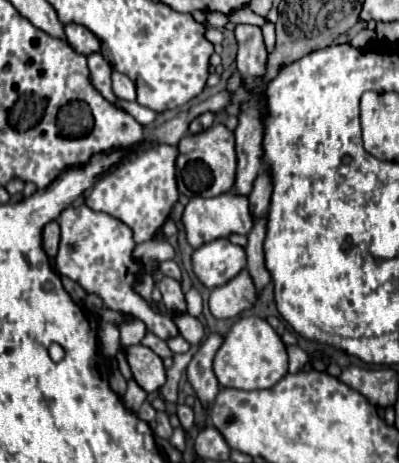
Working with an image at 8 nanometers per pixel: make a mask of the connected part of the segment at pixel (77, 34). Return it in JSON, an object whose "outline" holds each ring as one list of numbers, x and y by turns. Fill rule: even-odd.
{"outline":[[67,24,65,26,65,36,67,36,69,44,73,46,73,50,79,52,79,54,89,56,93,52,99,52,99,46,101,46,99,38,81,24]]}

